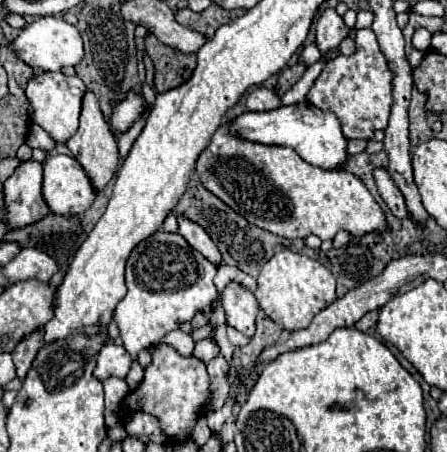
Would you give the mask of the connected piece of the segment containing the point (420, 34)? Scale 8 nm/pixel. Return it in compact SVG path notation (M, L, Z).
M425 28L417 30L412 37L412 47L416 50L426 51L430 47L431 33Z

